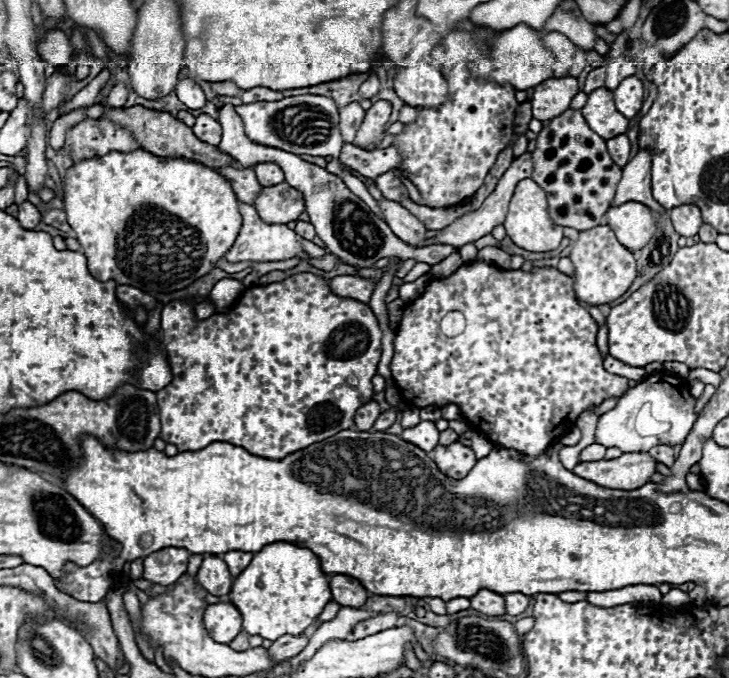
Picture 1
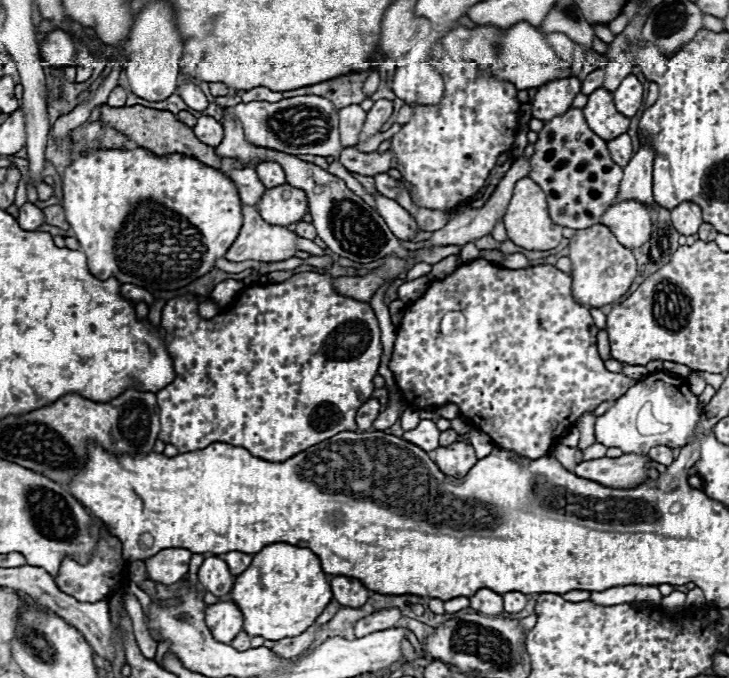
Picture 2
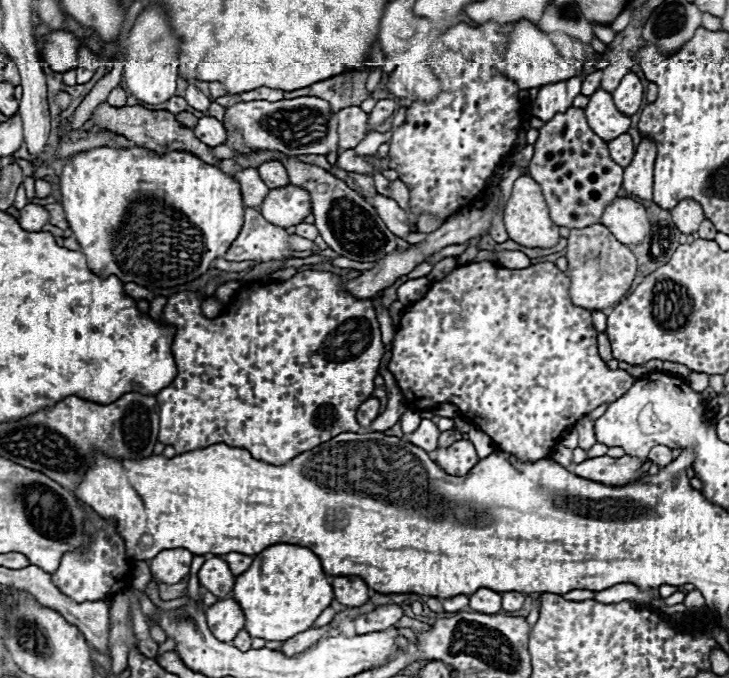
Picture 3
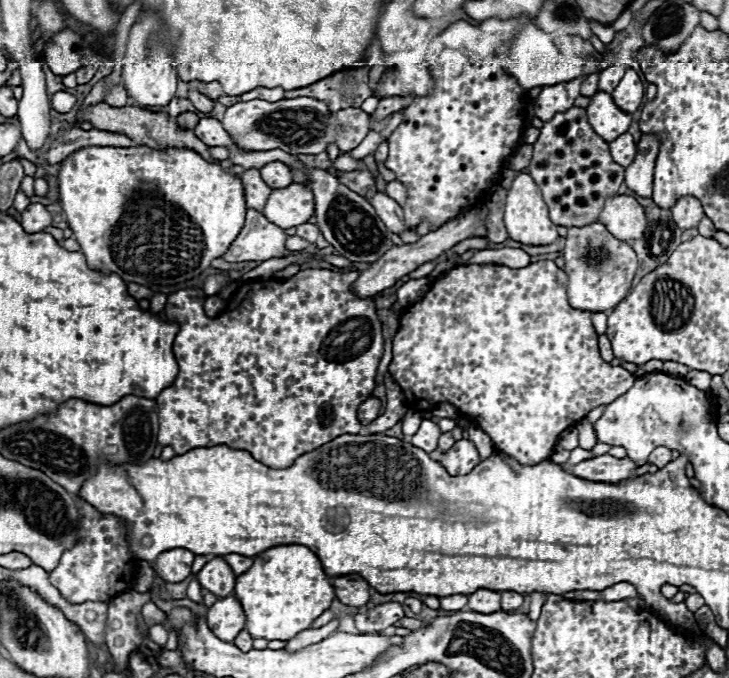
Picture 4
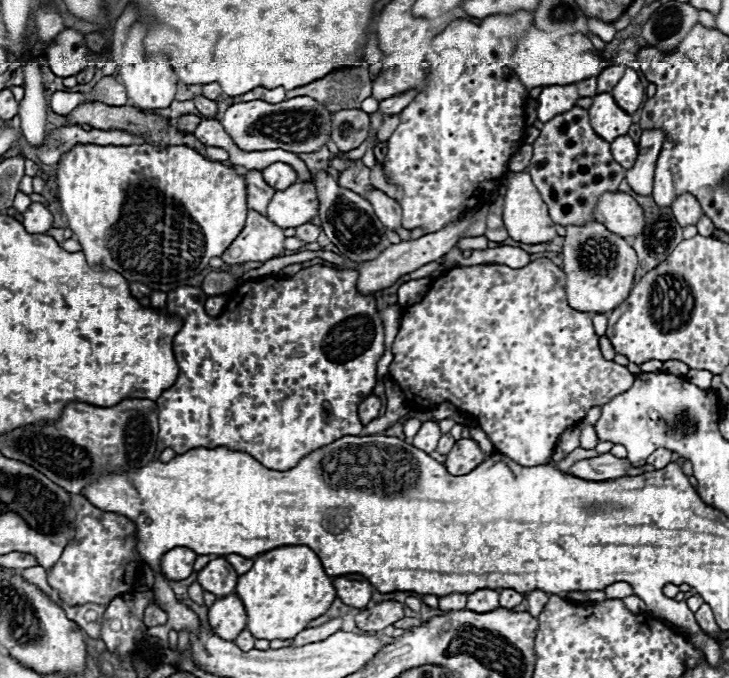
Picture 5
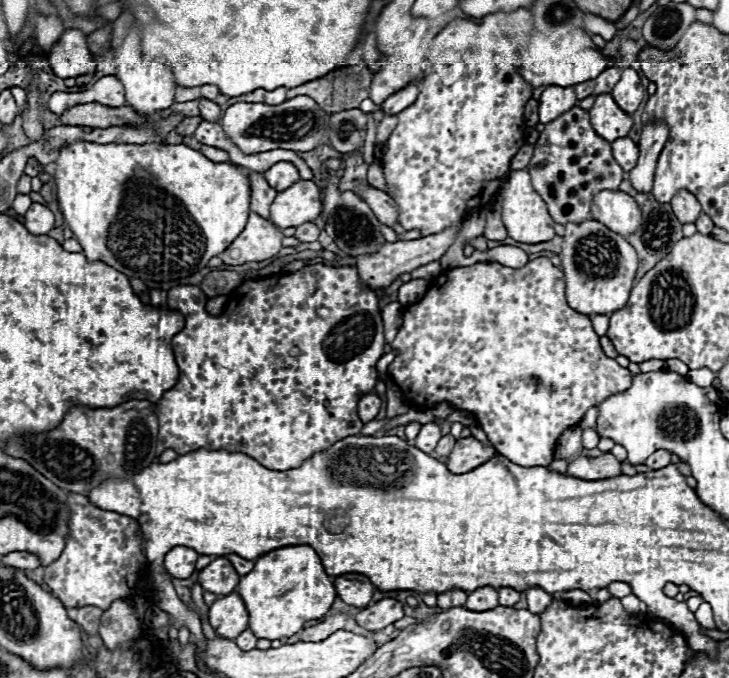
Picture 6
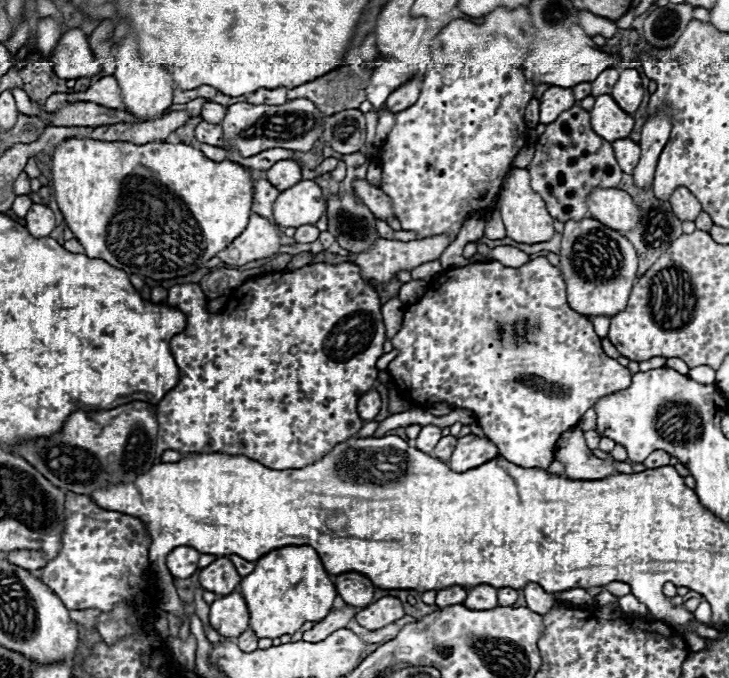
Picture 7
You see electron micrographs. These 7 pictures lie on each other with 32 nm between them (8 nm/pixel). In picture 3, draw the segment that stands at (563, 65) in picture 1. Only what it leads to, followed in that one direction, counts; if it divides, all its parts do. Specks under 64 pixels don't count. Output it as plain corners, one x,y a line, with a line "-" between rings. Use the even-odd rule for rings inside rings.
552,34
552,42
556,46
556,50
564,56
572,56
572,38
566,34

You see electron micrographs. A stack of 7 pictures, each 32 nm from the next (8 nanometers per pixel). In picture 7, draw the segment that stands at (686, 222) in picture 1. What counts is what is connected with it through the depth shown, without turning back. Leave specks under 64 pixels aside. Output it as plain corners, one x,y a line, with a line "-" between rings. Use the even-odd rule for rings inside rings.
680,186
680,188
676,188
672,192
670,204
672,204
674,214
680,220
694,220
694,216
698,216
698,212
702,212
702,206
694,198
694,194
688,188
684,188
684,186

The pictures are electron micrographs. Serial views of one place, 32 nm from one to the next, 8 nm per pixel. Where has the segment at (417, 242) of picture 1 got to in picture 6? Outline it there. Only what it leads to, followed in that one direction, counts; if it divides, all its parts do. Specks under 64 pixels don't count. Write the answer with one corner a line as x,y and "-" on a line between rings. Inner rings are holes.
362,186
358,196
372,208
376,218
380,222
384,222
386,226
392,226
394,222
398,222
398,212
396,212
394,200
386,192
382,192
378,188
372,188
372,186

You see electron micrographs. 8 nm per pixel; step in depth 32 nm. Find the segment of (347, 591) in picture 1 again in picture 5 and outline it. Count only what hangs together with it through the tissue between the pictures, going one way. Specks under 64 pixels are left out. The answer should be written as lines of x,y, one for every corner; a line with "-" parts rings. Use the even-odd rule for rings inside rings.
344,574
334,578
334,588
338,598
354,608
366,608
372,598
372,584
360,574

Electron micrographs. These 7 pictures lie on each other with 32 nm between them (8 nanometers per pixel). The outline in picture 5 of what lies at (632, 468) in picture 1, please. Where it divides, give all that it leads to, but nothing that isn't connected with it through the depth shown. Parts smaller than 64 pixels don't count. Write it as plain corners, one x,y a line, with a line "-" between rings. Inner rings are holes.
602,454
598,458
588,458
588,460
578,460
570,466
568,474
582,478
582,480
614,480
620,476
626,476
626,468
632,466
628,460
620,460
612,454

